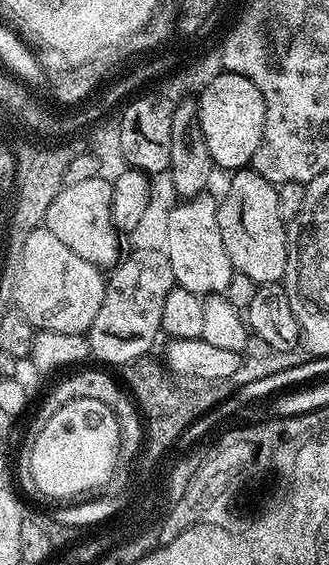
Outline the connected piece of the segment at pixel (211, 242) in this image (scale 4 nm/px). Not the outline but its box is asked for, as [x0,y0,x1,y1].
[163,194,234,297]

